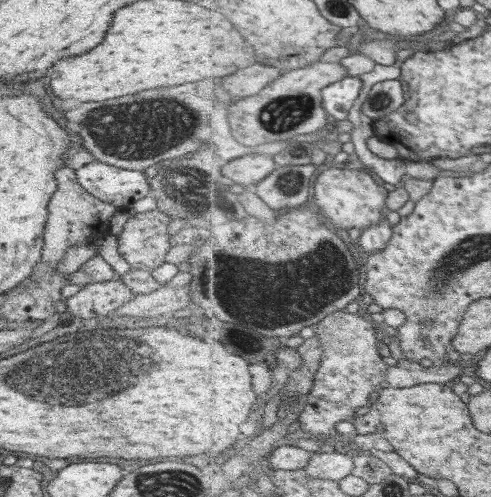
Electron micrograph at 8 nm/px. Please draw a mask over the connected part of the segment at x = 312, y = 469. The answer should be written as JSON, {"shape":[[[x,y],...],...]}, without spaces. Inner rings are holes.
{"shape":[[[328,448],[314,453],[305,470],[309,477],[340,481],[352,474],[355,459],[347,450]]]}

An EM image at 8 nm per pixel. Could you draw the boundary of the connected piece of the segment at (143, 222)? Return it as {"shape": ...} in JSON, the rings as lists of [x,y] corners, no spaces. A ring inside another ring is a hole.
{"shape":[[[157,209],[143,212],[143,214],[131,213],[121,234],[116,236],[117,253],[121,255],[131,270],[151,272],[164,263],[165,253],[171,246],[167,238],[167,225],[173,215],[158,212]]]}

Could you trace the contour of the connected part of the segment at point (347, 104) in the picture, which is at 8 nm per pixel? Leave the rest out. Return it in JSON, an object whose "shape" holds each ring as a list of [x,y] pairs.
{"shape":[[[345,76],[322,90],[324,109],[335,120],[345,120],[360,98],[364,82],[359,76]]]}

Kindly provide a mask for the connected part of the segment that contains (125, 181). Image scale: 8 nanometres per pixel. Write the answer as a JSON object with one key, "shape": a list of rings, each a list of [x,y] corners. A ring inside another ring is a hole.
{"shape":[[[97,161],[85,163],[75,170],[76,181],[83,191],[102,202],[115,206],[117,210],[130,209],[132,203],[143,196],[150,195],[147,185],[149,174],[150,172],[120,169]]]}

